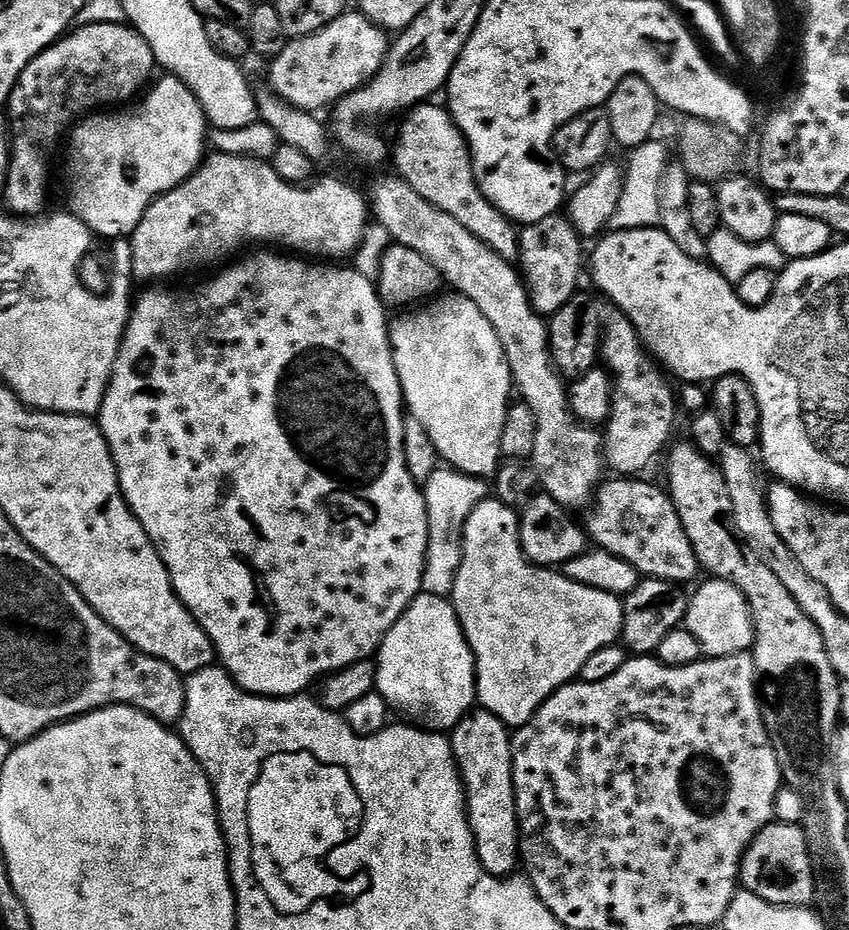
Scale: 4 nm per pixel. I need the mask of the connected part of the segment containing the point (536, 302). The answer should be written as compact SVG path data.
M557 214L542 218L542 222L525 224L519 229L520 259L519 271L527 285L529 302L535 313L551 318L566 302L577 295L580 284L580 244L582 238L576 227L568 223L567 215Z

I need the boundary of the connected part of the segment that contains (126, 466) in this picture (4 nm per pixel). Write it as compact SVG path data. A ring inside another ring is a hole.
M276 250L253 252L256 252L253 256L248 256L245 260L238 261L237 264L229 263L227 266L221 267L217 271L221 272L217 276L210 277L205 284L198 285L196 292L187 292L184 288L175 292L172 288L152 286L149 287L152 288L149 292L142 293L137 300L135 297L130 308L128 326L124 329L124 340L120 343L120 353L114 362L112 377L108 379L108 389L98 413L98 423L100 433L106 438L106 442L110 446L110 454L116 463L120 492L124 495L124 500L138 518L138 522L142 522L146 534L152 540L152 545L162 558L172 579L172 588L180 601L187 606L189 614L200 623L202 630L208 635L208 640L212 643L219 663L245 692L253 692L255 696L279 698L307 693L309 691L307 688L312 683L315 685L321 678L327 677L328 673L337 672L339 668L345 668L359 660L375 657L385 634L392 629L394 622L398 622L400 615L408 609L408 603L415 596L419 596L422 591L420 583L428 549L428 511L421 485L417 484L414 478L410 478L410 470L406 470L406 454L402 450L402 430L406 415L404 391L396 373L396 363L392 357L392 343L388 337L390 316L387 316L389 313L386 311L386 305L380 301L377 285L373 281L371 284L360 273L363 271L352 266L349 266L350 268L331 268L328 265L331 263L328 262L309 262L307 259L297 258L292 254L281 254Z

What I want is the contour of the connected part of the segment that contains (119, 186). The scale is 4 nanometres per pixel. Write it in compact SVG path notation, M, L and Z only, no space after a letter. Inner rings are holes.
M164 74L161 77L160 81L157 79L131 106L124 106L119 110L100 110L95 114L85 115L67 137L66 208L97 237L109 236L109 241L112 242L131 237L138 222L142 222L142 214L146 214L152 202L162 194L177 188L183 180L190 179L206 155L204 140L206 144L210 125L198 98L176 76Z

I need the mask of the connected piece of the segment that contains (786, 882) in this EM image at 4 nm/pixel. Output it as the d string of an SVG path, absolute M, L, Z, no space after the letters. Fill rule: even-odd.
M773 822L752 839L740 860L740 879L743 891L753 892L771 904L783 908L808 908L816 898L816 873L812 871L812 859L808 839L800 824Z

